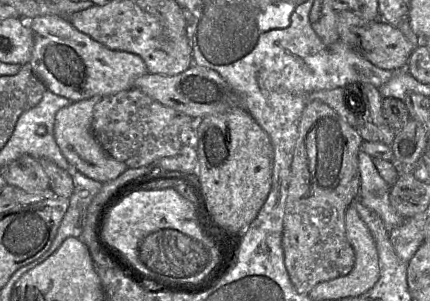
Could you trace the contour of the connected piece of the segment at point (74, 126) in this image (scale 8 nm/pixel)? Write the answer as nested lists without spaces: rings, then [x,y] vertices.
[[[96,95],[89,99],[72,102],[70,105],[61,108],[55,116],[54,137],[62,154],[69,163],[87,177],[105,183],[116,179],[129,167],[107,153],[93,133],[94,106],[102,97]]]

